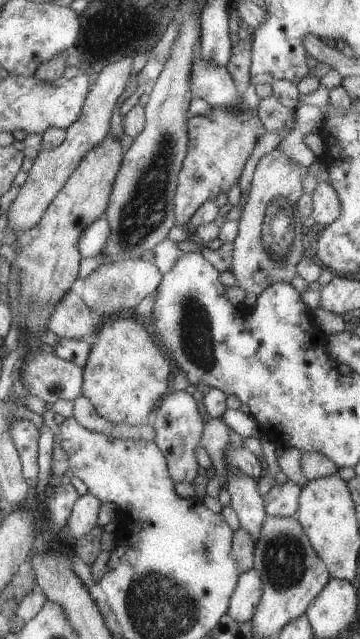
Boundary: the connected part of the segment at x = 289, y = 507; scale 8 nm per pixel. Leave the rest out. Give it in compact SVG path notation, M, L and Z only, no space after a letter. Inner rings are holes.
M287 478L285 484L273 484L262 498L267 517L294 517L301 488Z

